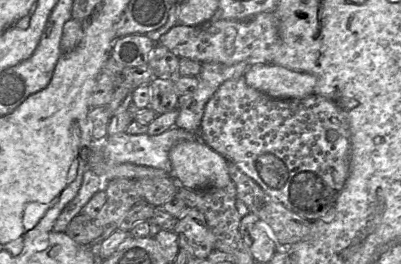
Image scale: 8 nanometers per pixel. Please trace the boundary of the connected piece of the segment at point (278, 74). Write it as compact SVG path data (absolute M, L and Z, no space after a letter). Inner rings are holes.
M272 63L249 66L243 77L250 87L277 99L306 97L313 94L316 85L312 74Z

